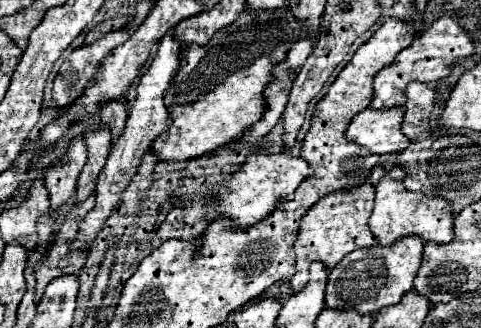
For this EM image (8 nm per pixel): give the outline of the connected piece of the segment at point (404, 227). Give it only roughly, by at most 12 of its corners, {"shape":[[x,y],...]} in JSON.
{"shape":[[405,169],[377,185],[369,227],[379,245],[419,235],[449,243],[451,203],[411,193]]}

